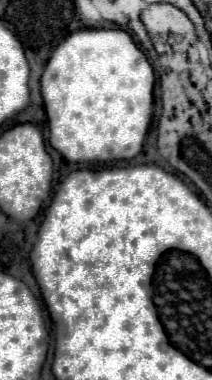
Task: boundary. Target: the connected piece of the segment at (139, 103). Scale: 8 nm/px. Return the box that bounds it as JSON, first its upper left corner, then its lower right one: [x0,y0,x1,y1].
[40,28,154,161]

